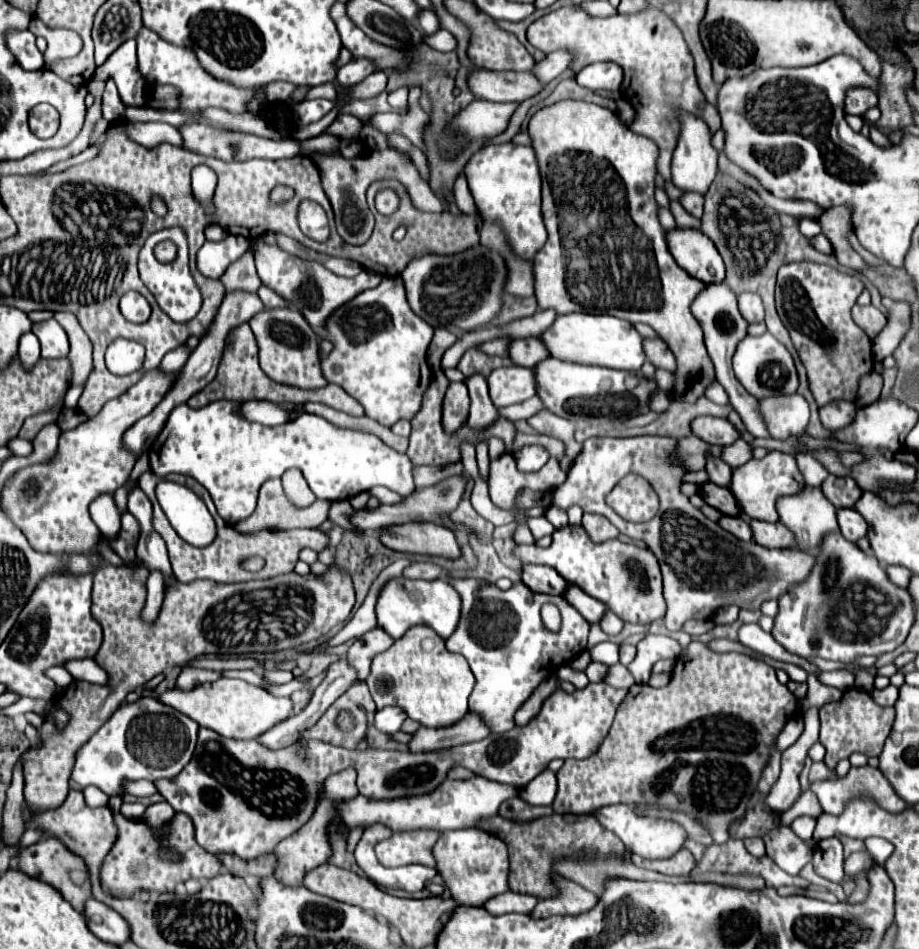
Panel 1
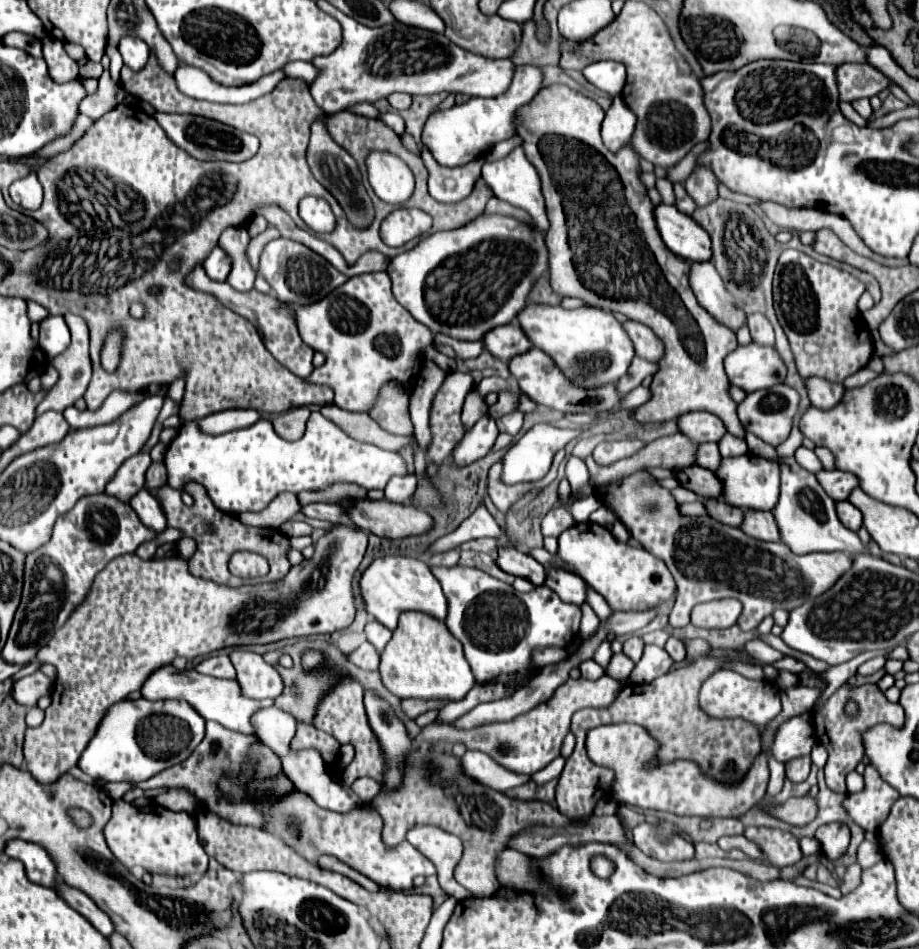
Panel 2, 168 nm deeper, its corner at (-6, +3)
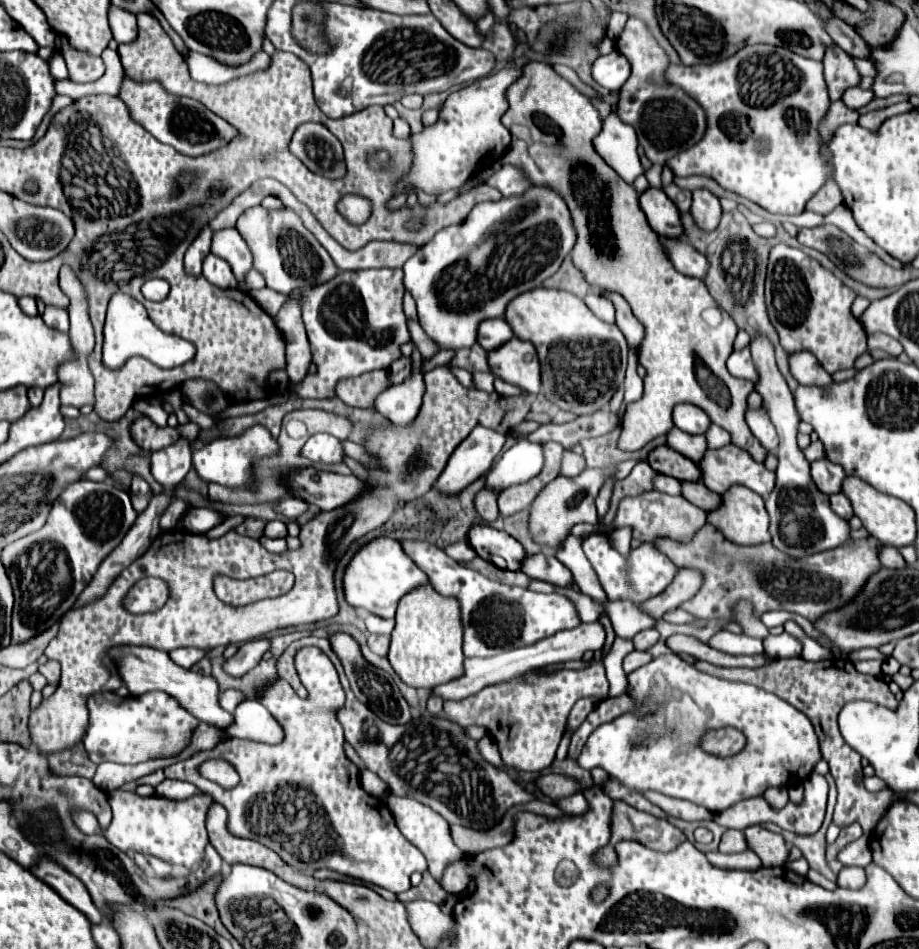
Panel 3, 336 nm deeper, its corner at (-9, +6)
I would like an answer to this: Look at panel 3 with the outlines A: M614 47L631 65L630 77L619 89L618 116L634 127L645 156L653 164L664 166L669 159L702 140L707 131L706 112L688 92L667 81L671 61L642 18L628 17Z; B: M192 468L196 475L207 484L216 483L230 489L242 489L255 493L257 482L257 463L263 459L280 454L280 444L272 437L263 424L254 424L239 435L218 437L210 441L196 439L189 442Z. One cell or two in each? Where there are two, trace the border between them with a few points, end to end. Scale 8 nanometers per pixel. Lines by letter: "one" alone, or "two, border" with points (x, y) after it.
A: one
B: one

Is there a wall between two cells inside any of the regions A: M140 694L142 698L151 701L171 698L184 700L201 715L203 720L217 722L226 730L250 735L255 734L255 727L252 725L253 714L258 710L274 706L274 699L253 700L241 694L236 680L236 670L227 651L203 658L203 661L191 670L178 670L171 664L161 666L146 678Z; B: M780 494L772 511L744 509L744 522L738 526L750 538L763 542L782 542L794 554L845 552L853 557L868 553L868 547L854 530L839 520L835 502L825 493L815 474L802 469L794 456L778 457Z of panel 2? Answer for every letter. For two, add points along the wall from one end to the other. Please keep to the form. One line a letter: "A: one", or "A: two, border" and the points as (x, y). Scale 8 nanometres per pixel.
A: two, border (194, 668), (203, 674), (235, 679)
B: two, border (772, 511), (776, 526), (780, 540)

